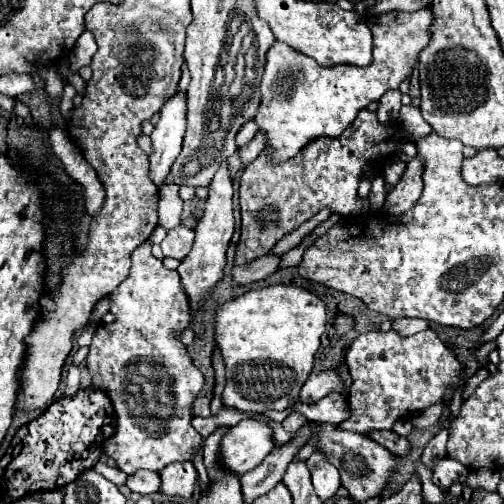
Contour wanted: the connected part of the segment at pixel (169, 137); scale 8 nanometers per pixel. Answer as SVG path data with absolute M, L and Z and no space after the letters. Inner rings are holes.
M176 91L160 109L160 121L152 131L154 151L150 159L150 177L156 185L168 175L174 159L180 153L182 139L186 133L186 113L188 95L186 91Z

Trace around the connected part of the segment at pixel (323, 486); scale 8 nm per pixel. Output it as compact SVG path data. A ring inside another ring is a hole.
M314 451L306 463L312 473L312 483L314 483L316 495L320 495L322 501L330 499L340 489L338 469L328 461L328 457L322 451Z

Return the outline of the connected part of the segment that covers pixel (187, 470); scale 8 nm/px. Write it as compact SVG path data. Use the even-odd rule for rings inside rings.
M180 461L166 465L164 471L160 471L162 479L162 493L166 495L180 495L180 497L190 497L198 479L198 471L192 461Z

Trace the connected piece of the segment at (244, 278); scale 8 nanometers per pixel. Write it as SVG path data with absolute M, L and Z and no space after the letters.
M268 253L264 257L248 261L244 265L234 265L234 269L232 269L234 285L248 285L248 283L254 283L254 281L268 277L270 273L274 273L280 267L280 261L282 261L280 255Z

